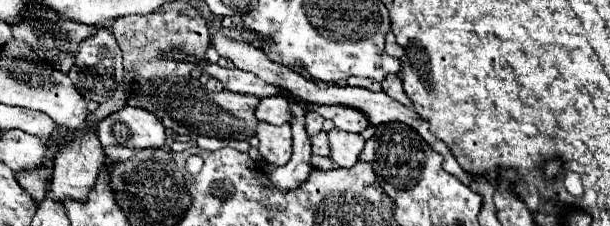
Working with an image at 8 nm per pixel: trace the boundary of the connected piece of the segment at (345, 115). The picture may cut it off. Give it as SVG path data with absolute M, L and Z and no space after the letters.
M306 101L304 103L304 109L306 111L318 111L324 119L330 119L334 121L334 125L342 131L352 131L352 133L360 133L364 127L368 127L368 121L366 117L352 109L352 107L342 107L342 105L310 105Z

